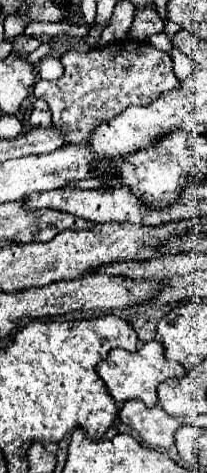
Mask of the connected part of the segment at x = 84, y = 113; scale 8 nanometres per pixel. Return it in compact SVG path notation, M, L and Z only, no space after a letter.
M123 39L89 51L65 51L61 55L65 73L55 79L39 79L33 87L37 99L45 99L53 113L53 127L65 137L65 143L81 145L89 141L93 131L105 121L117 117L129 105L147 105L162 92L179 87L173 73L173 61L167 53L145 41Z

